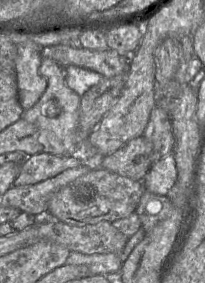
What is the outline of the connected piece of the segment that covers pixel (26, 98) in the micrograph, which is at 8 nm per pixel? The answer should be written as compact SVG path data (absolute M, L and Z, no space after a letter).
M32 40L17 45L16 77L18 98L24 111L32 108L47 87L39 73L42 48Z

